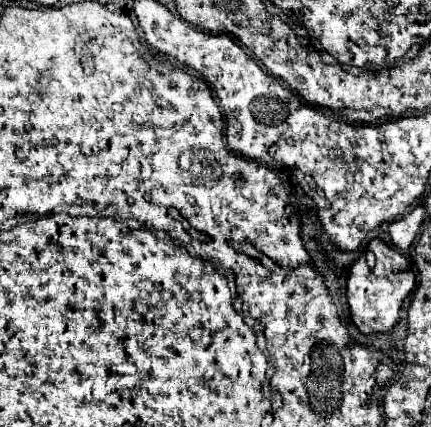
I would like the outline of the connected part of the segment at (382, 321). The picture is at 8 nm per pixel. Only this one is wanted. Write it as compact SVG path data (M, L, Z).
M375 238L369 242L369 250L377 258L375 266L369 268L365 262L365 256L359 256L351 264L349 278L347 278L347 302L351 310L351 320L363 334L391 330L397 324L399 310L401 310L405 296L415 286L415 276L409 268L409 262L395 248L389 248L383 240Z

